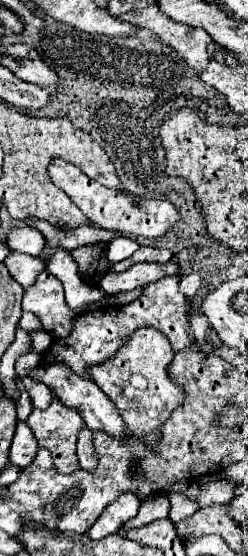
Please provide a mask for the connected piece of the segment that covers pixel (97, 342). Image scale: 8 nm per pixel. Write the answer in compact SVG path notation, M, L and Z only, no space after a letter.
M165 276L165 278L159 278L151 284L147 284L143 288L143 294L127 306L109 306L109 308L99 308L99 310L75 316L71 334L65 338L55 338L45 354L49 360L63 362L77 376L91 380L87 370L115 358L119 348L123 348L127 338L139 328L159 330L161 334L165 334L169 338L175 352L189 348L195 342L189 336L189 326L187 326L189 310L191 310L191 304L189 304L187 296L179 290L179 276Z

